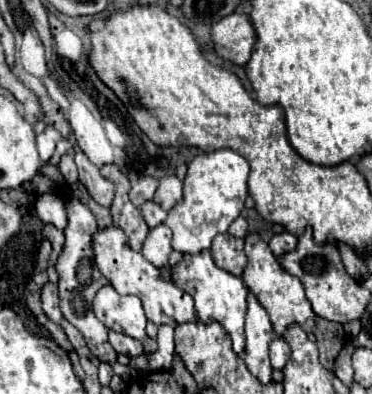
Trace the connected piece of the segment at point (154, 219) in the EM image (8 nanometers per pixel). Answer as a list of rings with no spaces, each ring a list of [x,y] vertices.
[[[147,201],[147,203],[143,203],[141,213],[143,213],[143,217],[145,217],[149,229],[161,225],[161,223],[165,221],[165,217],[167,217],[167,211],[163,211],[155,201]]]

